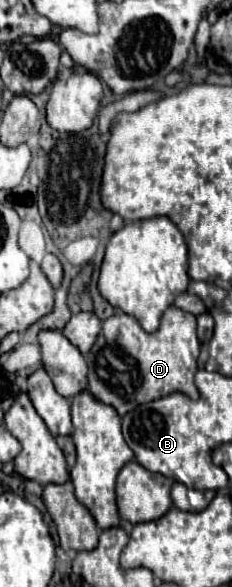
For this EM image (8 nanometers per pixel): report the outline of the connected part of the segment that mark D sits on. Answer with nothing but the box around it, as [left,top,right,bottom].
[86,306,200,418]

